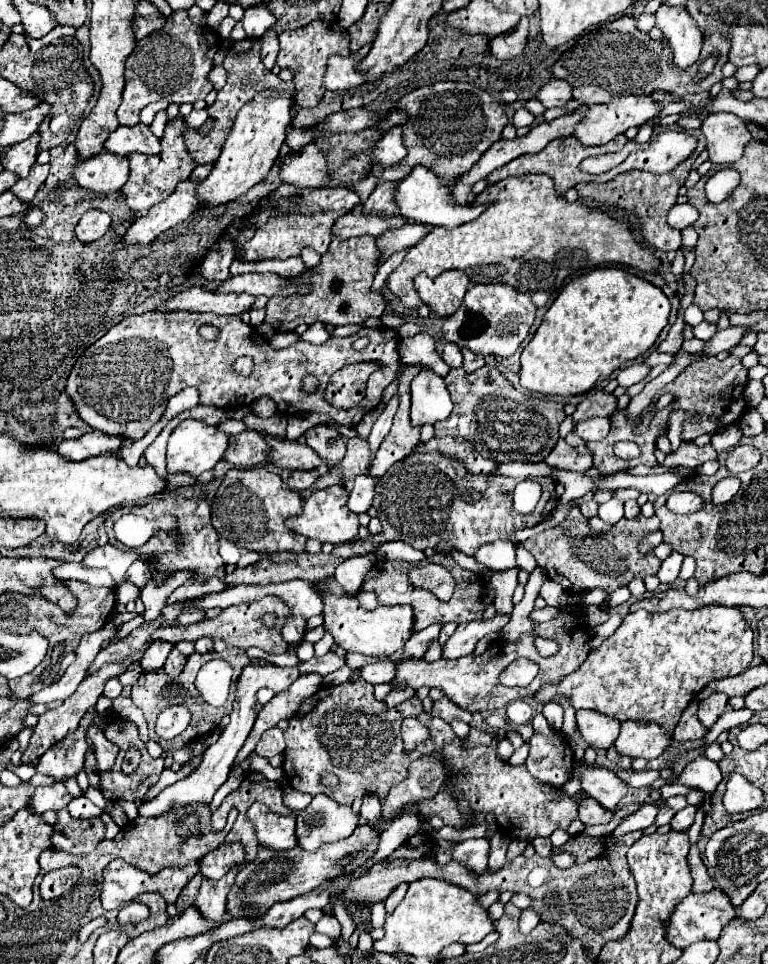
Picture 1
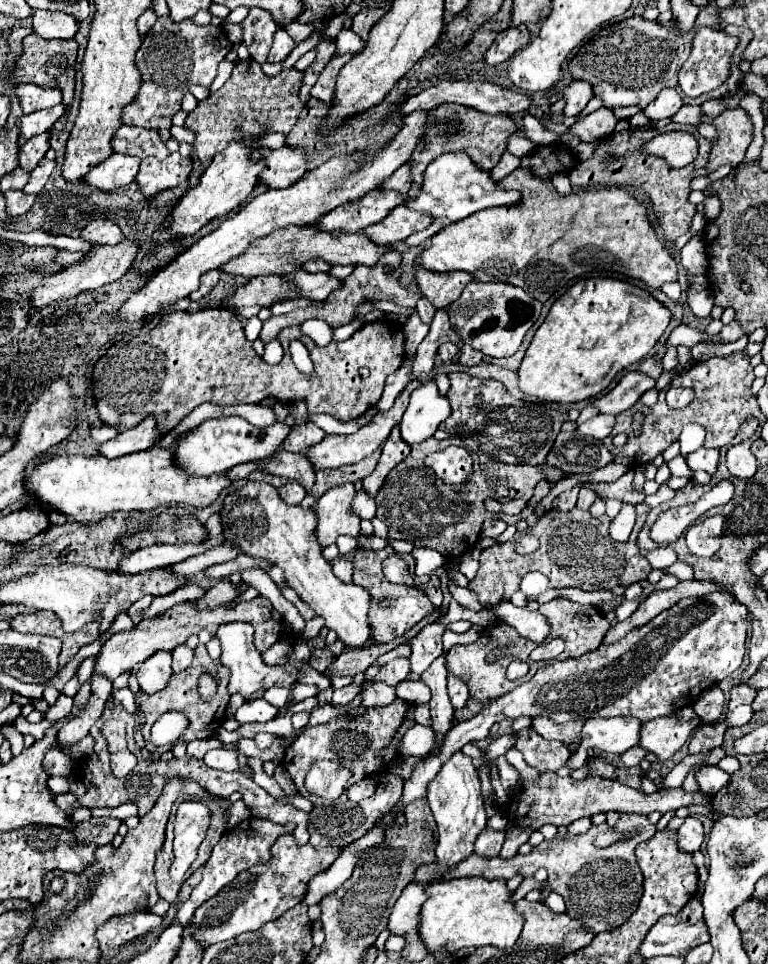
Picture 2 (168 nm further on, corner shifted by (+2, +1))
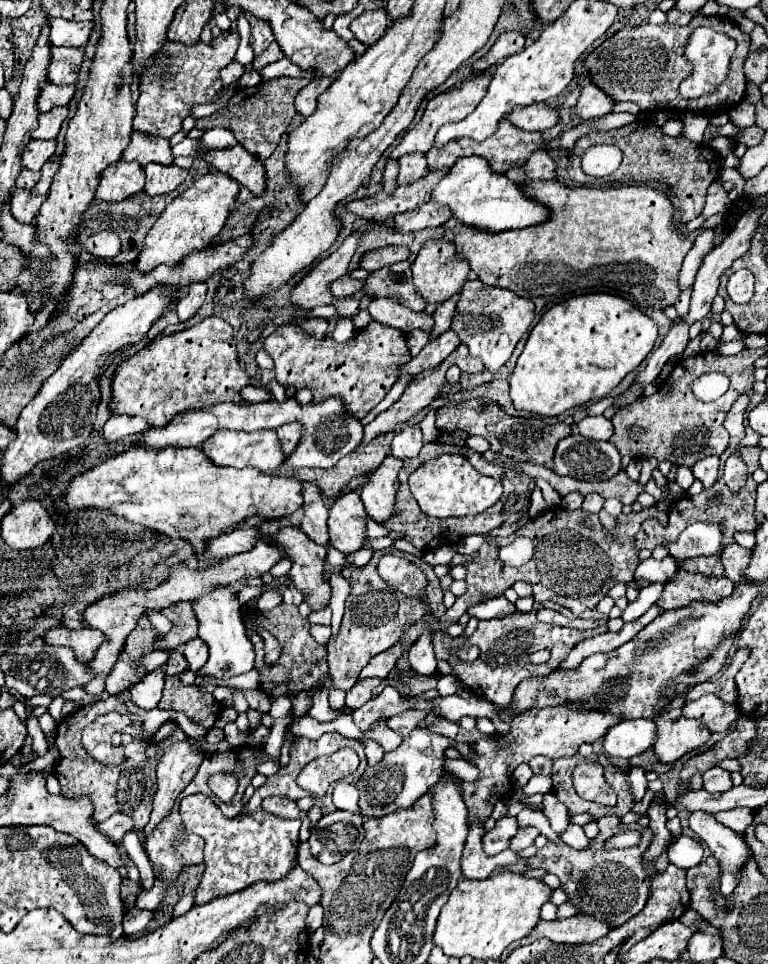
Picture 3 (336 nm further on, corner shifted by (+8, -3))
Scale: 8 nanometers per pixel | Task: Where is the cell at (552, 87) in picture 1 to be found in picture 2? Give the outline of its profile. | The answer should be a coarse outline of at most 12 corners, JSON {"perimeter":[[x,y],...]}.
{"perimeter":[[584,80],[564,90],[564,116],[580,114],[592,98],[592,86]]}

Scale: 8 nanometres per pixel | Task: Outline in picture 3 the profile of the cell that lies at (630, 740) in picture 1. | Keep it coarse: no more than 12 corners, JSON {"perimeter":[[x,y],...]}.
{"perimeter":[[670,710],[652,750],[664,764],[702,746],[710,730]]}

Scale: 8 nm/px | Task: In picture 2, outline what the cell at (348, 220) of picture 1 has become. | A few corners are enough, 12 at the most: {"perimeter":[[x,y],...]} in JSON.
{"perimeter":[[398,206],[364,228],[372,242],[392,246],[428,228],[434,218]]}

